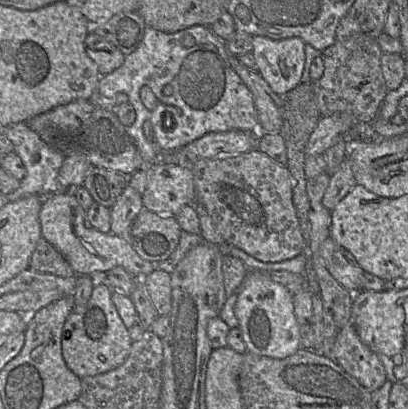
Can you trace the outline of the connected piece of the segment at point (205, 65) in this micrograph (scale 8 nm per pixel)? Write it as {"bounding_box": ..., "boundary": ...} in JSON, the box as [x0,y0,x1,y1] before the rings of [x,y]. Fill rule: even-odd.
{"bounding_box":[89,25,258,152],"boundary":[[[146,25],[138,47],[125,55],[124,63],[120,67],[101,76],[98,81],[97,90],[89,98],[89,101],[97,107],[113,111],[113,96],[118,92],[127,94],[128,102],[136,112],[136,119],[133,124],[125,127],[138,150],[137,140],[140,140],[142,120],[150,120],[152,139],[162,152],[173,152],[210,132],[230,130],[256,132],[258,130],[258,116],[253,95],[232,68],[225,41],[217,37],[208,26],[193,25],[174,33],[167,33]],[[167,84],[173,87],[173,93],[169,96],[162,92]],[[143,86],[148,86],[156,97],[156,105],[153,109],[146,108],[140,98],[140,90]]]}

